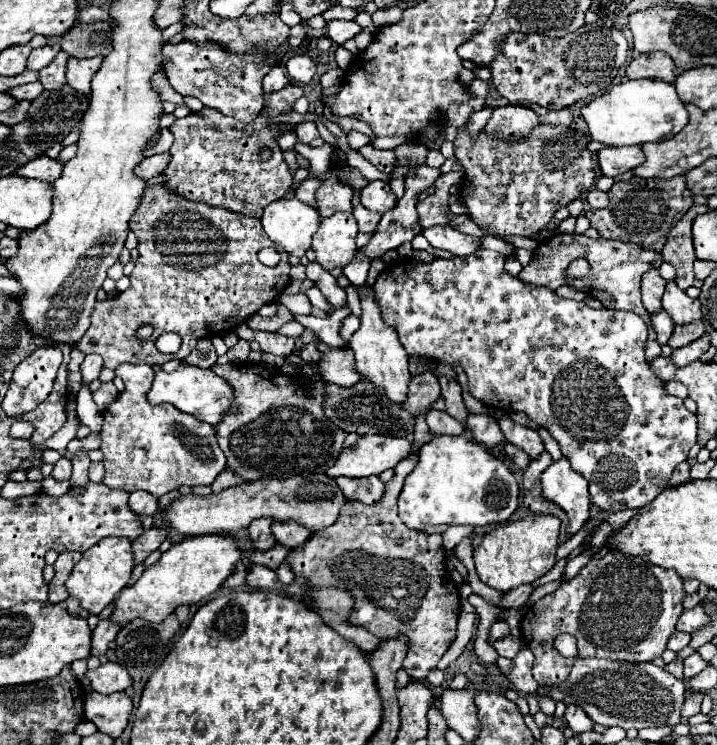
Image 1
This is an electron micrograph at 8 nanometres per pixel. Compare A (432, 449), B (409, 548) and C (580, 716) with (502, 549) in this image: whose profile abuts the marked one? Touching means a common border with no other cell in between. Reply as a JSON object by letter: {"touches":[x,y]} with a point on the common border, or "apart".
{"A":{"touches":[501,522]},"B":"apart","C":"apart"}

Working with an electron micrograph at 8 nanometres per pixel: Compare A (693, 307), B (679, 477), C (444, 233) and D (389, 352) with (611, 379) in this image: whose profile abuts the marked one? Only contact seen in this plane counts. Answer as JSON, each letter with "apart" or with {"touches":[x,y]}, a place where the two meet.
{"A":"apart","B":{"touches":[673,470]},"C":{"touches":[467,255]},"D":{"touches":[388,324]}}

